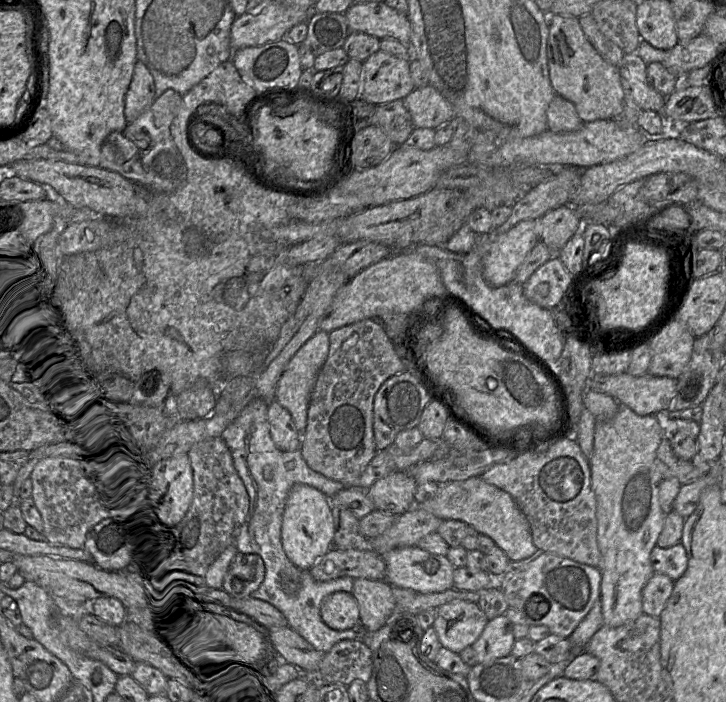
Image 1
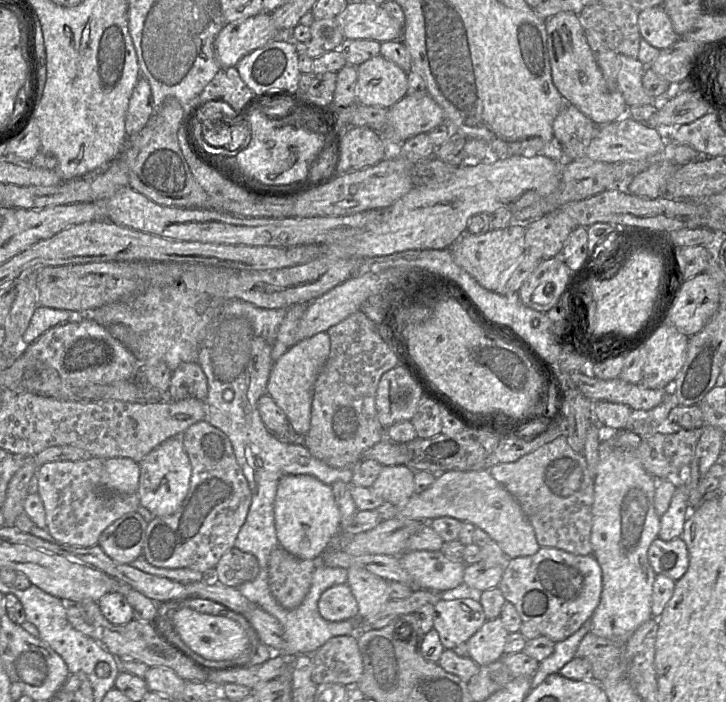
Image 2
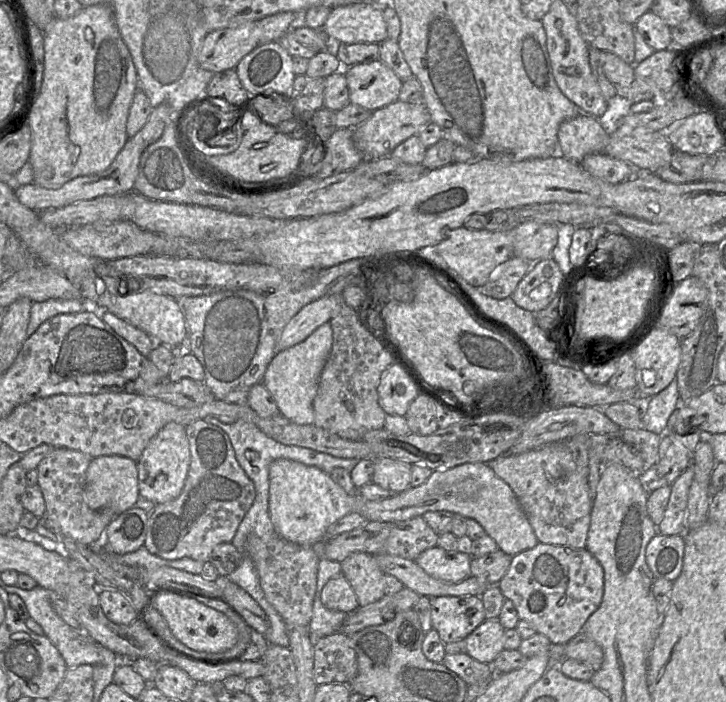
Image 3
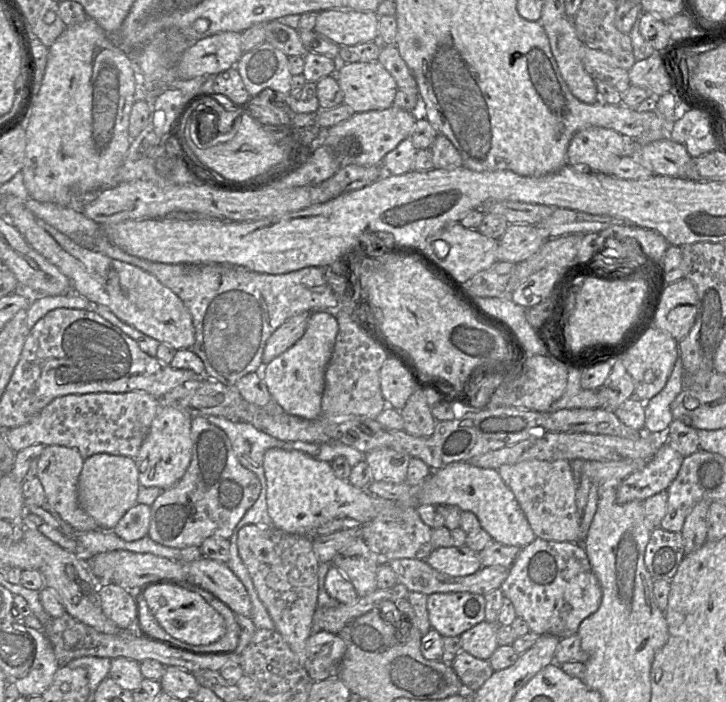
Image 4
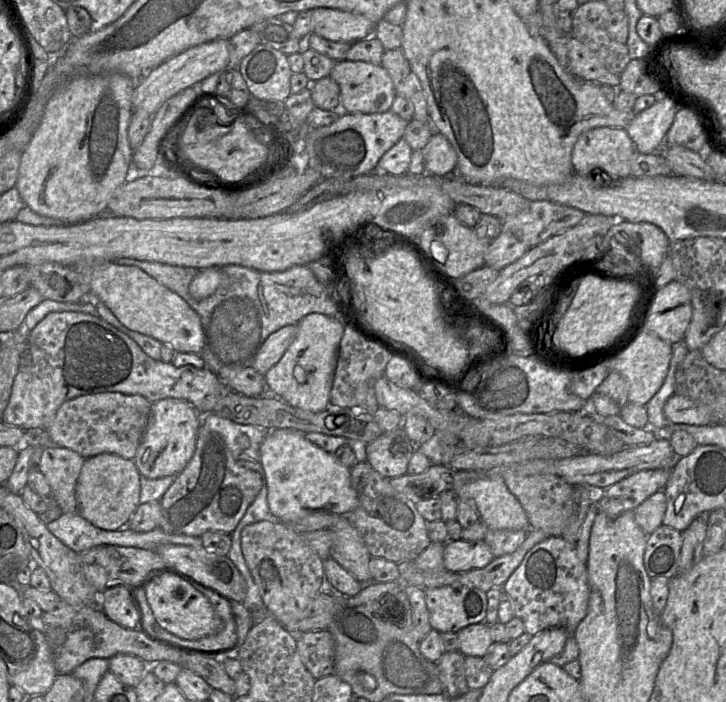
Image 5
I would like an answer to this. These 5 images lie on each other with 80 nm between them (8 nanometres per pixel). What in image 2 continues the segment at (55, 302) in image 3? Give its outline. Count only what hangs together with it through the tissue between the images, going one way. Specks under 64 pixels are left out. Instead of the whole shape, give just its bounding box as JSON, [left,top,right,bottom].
[22,306,86,345]

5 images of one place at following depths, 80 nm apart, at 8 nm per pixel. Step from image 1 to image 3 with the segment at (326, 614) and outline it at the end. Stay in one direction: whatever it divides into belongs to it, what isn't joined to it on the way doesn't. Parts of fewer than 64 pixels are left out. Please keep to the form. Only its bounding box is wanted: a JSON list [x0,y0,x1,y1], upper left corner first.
[320,574,359,613]

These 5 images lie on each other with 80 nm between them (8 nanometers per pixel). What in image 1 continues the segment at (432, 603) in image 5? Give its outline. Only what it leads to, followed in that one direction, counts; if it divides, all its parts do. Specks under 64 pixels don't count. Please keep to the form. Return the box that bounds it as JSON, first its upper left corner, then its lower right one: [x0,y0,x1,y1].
[432,599,487,654]

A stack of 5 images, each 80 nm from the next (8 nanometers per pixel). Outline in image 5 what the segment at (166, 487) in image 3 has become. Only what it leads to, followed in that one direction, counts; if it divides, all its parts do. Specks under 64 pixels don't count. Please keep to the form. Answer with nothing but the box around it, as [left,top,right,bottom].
[133,398,201,479]

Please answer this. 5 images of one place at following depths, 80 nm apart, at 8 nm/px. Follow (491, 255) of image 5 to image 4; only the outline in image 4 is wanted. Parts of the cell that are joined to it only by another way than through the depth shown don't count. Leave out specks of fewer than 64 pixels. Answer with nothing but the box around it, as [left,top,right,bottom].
[498,224,548,264]

